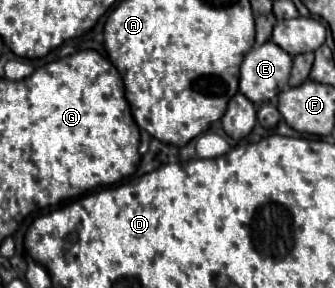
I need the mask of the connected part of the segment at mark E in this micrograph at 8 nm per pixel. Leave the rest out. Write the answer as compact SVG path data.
M273 41L251 49L241 63L239 91L253 103L273 101L287 89L291 61L293 57Z

